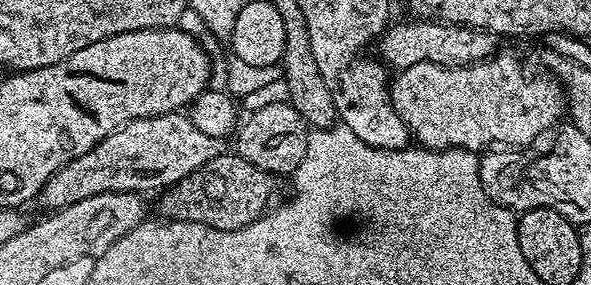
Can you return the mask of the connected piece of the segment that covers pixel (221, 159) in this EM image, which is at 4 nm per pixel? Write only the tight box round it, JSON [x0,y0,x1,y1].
[158,152,276,230]

